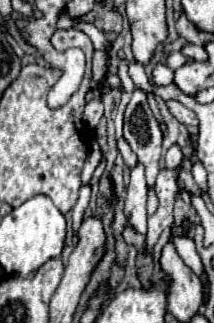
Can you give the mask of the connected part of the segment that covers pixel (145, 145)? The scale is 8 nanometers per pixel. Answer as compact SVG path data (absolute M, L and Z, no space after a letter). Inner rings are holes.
M135 88L131 102L125 110L125 140L137 154L139 162L145 164L147 184L153 186L159 174L159 156L161 156L161 130L149 108L147 92Z

